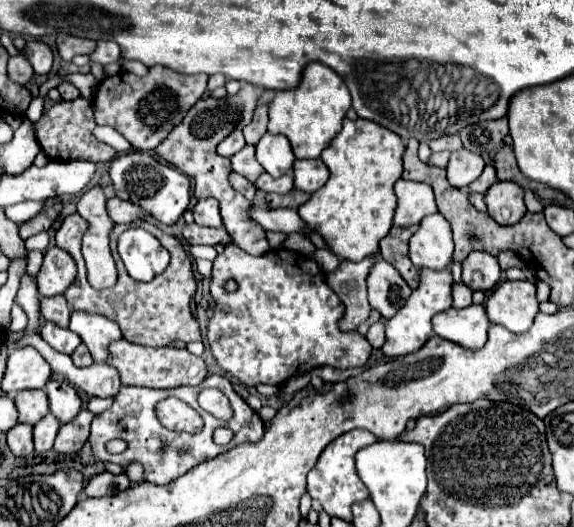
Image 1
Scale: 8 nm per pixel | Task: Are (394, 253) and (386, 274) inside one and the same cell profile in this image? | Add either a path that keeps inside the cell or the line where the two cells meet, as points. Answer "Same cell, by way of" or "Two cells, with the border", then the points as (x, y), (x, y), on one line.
Two cells, with the border (378, 257), (390, 263), (392, 267), (395, 267), (400, 272), (400, 275), (404, 278), (404, 281), (406, 281), (406, 283), (413, 290)

